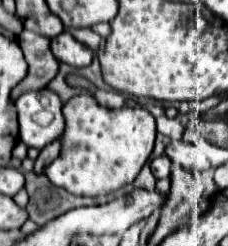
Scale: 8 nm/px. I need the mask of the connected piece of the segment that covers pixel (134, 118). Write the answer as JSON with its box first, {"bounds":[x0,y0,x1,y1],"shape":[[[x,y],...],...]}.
{"bounds":[47,94,155,196],"shape":[[[91,94],[73,96],[63,104],[67,120],[61,154],[47,166],[47,178],[75,196],[101,196],[131,184],[147,162],[155,142],[155,118],[145,108],[105,108]]]}

